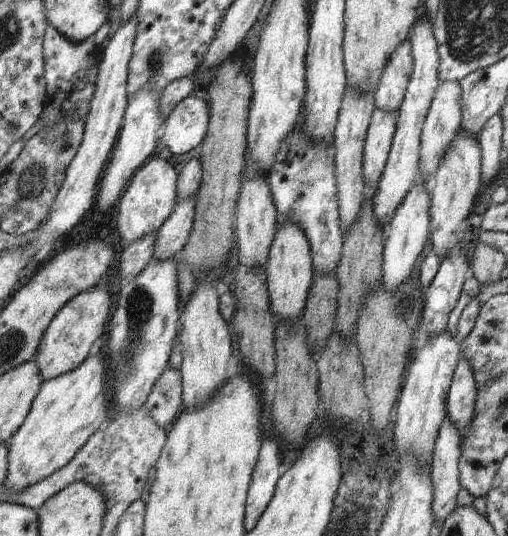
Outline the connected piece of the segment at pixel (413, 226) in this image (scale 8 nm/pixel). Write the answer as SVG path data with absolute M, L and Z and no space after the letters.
M425 182L417 183L413 189L402 199L401 205L397 208L395 215L385 228L385 241L382 263L382 281L383 287L387 291L394 292L401 284L410 278L413 273L413 265L419 259L421 251L429 244L429 226L431 198L429 194L430 187L425 187Z

